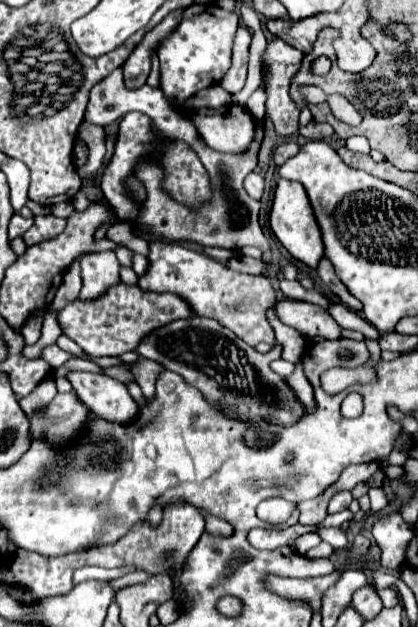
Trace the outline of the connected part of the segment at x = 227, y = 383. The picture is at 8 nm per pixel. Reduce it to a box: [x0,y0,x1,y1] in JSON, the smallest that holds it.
[136,306,306,426]

